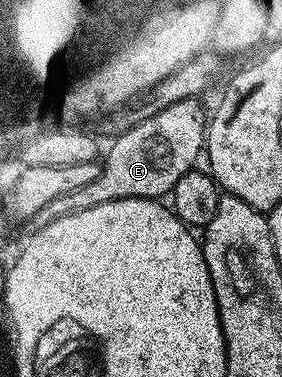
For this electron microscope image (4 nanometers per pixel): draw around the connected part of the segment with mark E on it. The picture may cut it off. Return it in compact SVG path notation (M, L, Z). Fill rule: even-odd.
M188 97L179 103L171 103L171 107L147 119L130 124L126 133L114 139L105 161L103 157L99 179L51 199L47 207L32 217L32 224L37 227L49 225L68 213L124 197L161 199L164 193L165 196L172 194L175 183L179 183L186 171L198 164L197 156L200 153L202 156L207 141L207 113L201 110L201 103L200 100Z

